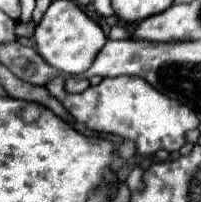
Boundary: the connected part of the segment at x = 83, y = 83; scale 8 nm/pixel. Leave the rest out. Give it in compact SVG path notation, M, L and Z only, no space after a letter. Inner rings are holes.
M67 78L65 80L65 90L67 92L83 92L89 86L87 78Z

